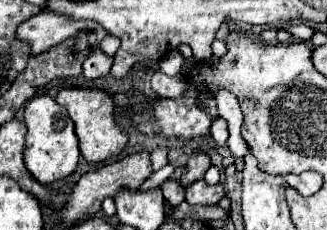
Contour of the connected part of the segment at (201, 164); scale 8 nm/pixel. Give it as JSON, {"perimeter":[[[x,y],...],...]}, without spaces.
{"perimeter":[[[194,152],[186,164],[186,168],[182,170],[182,178],[180,178],[180,184],[182,186],[188,186],[196,180],[202,180],[204,178],[204,172],[210,168],[210,158],[204,154],[204,152]]]}

